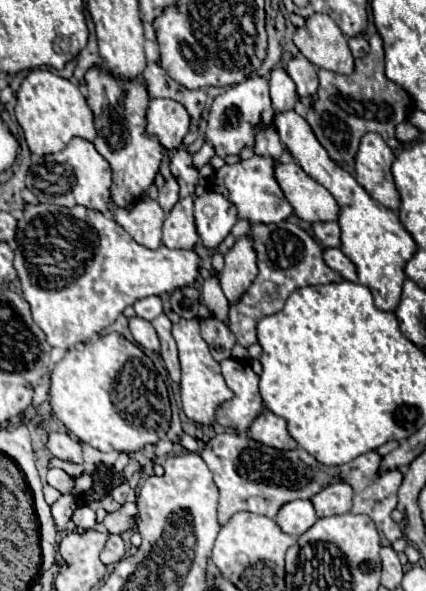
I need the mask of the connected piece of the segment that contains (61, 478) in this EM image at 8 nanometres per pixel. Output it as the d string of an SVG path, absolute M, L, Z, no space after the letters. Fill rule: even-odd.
M48 469L46 481L48 481L48 485L56 487L64 495L68 495L72 491L72 487L74 487L74 479L70 479L62 469Z

